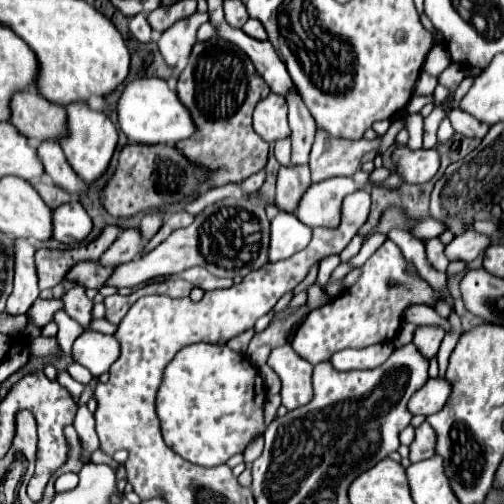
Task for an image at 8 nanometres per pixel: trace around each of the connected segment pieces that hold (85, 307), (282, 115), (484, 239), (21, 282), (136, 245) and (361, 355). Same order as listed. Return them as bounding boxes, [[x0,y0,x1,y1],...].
[[63,287,93,329],[253,93,291,143],[445,231,493,263],[7,241,39,315],[101,227,143,267],[331,343,393,371]]

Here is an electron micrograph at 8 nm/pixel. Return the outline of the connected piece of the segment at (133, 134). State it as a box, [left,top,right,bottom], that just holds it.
[117,77,195,143]

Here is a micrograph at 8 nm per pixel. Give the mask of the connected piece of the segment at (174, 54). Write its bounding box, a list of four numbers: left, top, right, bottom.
[157,13,209,67]

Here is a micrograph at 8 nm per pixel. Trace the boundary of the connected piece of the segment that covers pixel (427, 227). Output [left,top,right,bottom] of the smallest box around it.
[411,219,447,239]

